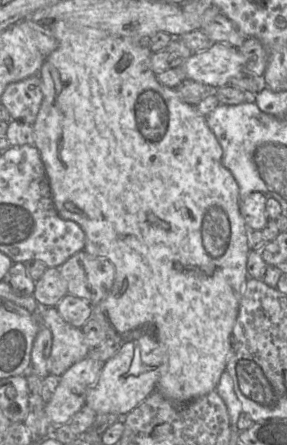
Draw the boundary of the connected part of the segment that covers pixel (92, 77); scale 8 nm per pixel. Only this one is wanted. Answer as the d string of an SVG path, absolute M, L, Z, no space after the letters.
M57 22L51 26L43 26L44 31L52 35L58 42L57 48L50 53L43 62L38 76L41 79L41 91L43 94L42 102L35 119L32 124L34 143L33 145L38 149L40 158L44 165L49 186L52 193L52 199L59 216L65 220L76 222L85 233L85 247L84 251L93 256L107 258L115 267L114 284L108 295L97 305L93 306L93 316L95 320L103 327L108 338L111 338L119 343L126 343L137 339L144 335L154 336L165 347L165 361L163 362L163 371L156 384L156 391L163 397L174 402L188 402L195 398L206 395L207 393L216 389L222 373L225 371L227 359L230 354L230 339L235 320L238 315L239 303L241 300L244 286L248 279L246 270L246 263L250 248L247 240L247 226L246 222L240 213L239 188L236 180L231 172L222 165L222 148L218 143L211 129L208 127L206 117L201 115L196 107L185 103L177 93L176 89L168 88L161 85L157 79L156 74L150 69L150 57L152 52L148 48L146 42L140 40L132 40L120 36L113 36L103 30L71 25L66 22Z

